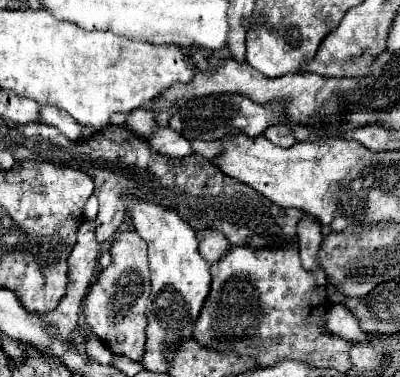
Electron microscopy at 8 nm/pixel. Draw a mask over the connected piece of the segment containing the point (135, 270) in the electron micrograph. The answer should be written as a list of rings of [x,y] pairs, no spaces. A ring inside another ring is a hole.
[[[124,231],[110,247],[112,263],[102,269],[96,283],[84,297],[84,317],[92,333],[96,333],[114,355],[124,355],[130,361],[140,361],[146,353],[146,301],[150,295],[150,273],[144,239],[134,231]]]

